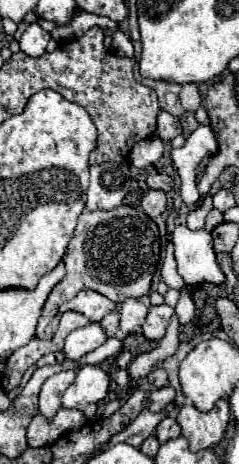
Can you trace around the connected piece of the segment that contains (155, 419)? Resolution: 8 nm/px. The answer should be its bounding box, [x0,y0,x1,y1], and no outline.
[113,404,175,448]

